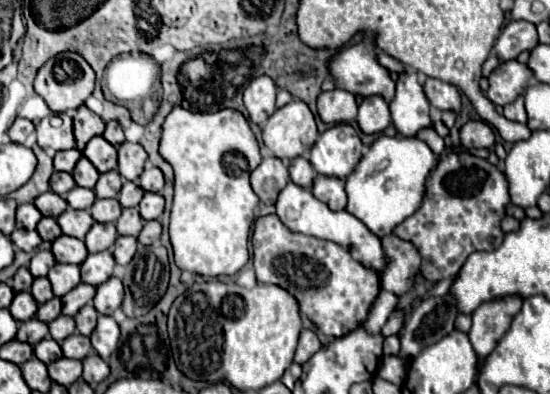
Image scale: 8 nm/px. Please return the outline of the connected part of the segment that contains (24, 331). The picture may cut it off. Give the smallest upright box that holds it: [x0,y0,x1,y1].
[16,316,48,346]

